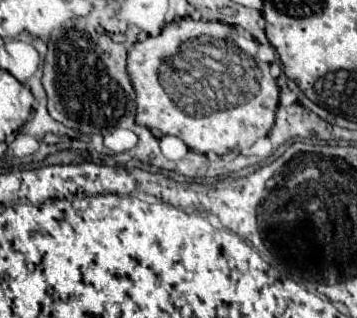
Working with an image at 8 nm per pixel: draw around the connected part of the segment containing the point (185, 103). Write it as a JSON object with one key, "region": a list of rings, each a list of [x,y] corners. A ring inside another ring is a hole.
{"region":[[[178,17],[172,23],[166,23],[160,35],[136,41],[128,49],[126,71],[136,91],[136,125],[148,127],[152,133],[158,131],[162,135],[174,135],[192,151],[226,155],[234,149],[254,145],[254,141],[266,137],[274,125],[274,113],[278,107],[276,79],[270,75],[268,63],[258,61],[254,55],[254,39],[248,41],[246,37],[240,37],[232,25]]]}

